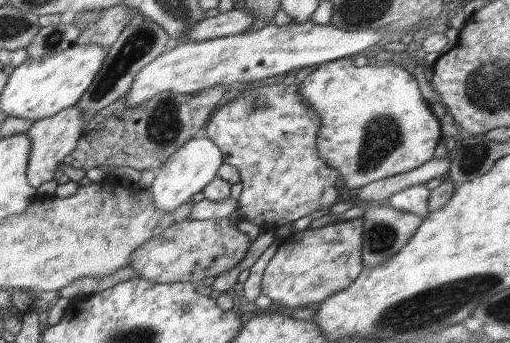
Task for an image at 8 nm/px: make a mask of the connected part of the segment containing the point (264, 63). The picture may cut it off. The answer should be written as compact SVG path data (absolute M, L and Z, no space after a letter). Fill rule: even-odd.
M309 20L299 25L277 26L270 23L259 31L171 45L141 69L133 85L124 94L124 105L140 105L142 101L164 91L171 91L173 94L193 93L221 83L255 81L287 73L291 69L319 66L351 54L371 51L375 49L375 43L389 35L399 37L390 27L349 31L339 29L331 23L315 24Z

